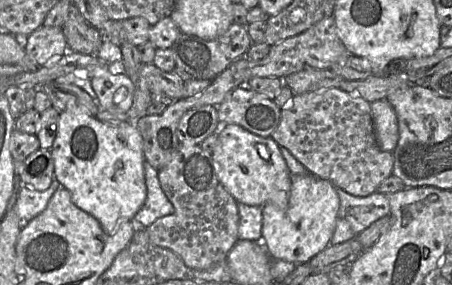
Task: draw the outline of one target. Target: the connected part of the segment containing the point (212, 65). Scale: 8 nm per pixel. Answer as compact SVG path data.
M232 24L229 29L214 40L204 40L196 36L181 33L172 46L176 67L189 73L197 80L213 80L232 62L244 56L252 41L244 25Z

